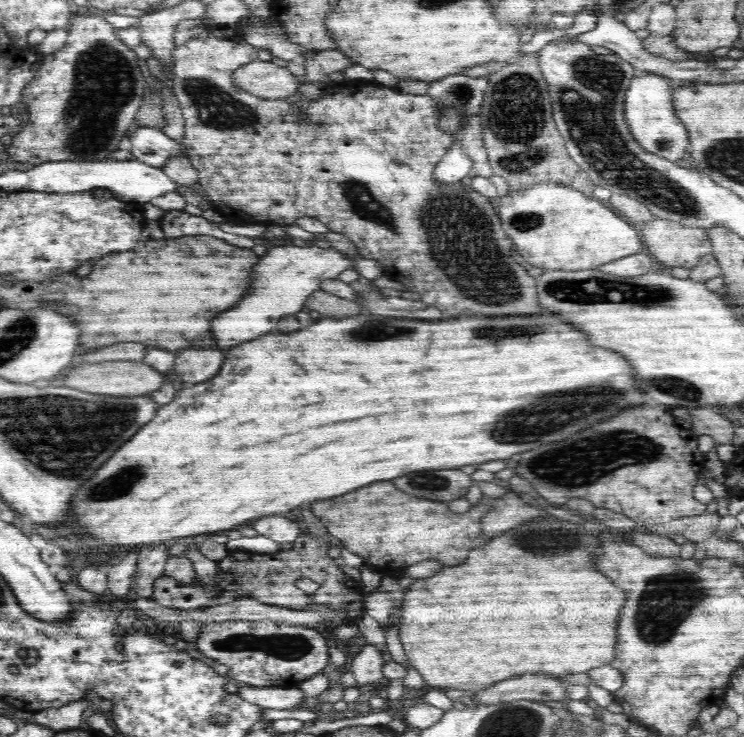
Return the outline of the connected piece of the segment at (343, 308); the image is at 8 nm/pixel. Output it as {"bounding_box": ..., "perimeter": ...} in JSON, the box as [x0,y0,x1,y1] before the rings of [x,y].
{"bounding_box":[305,289,360,318],"perimeter":[[[324,289],[312,292],[305,302],[308,308],[320,312],[322,316],[342,318],[342,316],[356,316],[360,312],[360,304],[357,301],[346,300],[335,294],[330,294]]]}

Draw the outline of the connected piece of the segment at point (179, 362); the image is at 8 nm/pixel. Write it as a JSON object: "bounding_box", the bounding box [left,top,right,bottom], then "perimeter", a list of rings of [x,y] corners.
{"bounding_box":[173,348,224,384],"perimeter":[[[188,348],[178,354],[175,362],[173,369],[180,380],[198,384],[212,378],[220,370],[224,356],[220,350],[212,348]]]}

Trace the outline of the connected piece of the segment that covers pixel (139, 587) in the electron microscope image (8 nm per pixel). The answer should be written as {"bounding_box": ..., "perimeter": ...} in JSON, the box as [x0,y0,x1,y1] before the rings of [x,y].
{"bounding_box":[131,542,168,598],"perimeter":[[[168,542],[160,544],[158,548],[152,546],[142,546],[138,553],[138,564],[133,576],[133,585],[131,590],[140,598],[151,598],[154,590],[154,580],[164,574],[168,556]]]}

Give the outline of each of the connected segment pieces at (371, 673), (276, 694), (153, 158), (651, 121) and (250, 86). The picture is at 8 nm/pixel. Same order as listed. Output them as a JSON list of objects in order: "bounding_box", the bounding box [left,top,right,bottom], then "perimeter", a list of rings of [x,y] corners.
[{"bounding_box":[350,642,385,686],"perimeter":[[[366,642],[353,660],[350,671],[354,673],[357,686],[382,682],[385,662],[382,660],[382,651],[373,644]]]},{"bounding_box":[237,684,306,710],"perimeter":[[[241,684],[237,694],[248,703],[264,708],[278,710],[300,710],[306,695],[299,688],[278,688],[265,686],[264,688]]]},{"bounding_box":[127,126,186,168],"perimeter":[[[142,126],[129,132],[127,136],[132,143],[132,158],[156,168],[168,164],[172,156],[186,154],[180,141],[168,137],[158,128]]]},{"bounding_box":[625,73,689,162],"perimeter":[[[637,73],[625,92],[625,119],[634,140],[646,152],[670,162],[680,160],[688,152],[689,133],[676,114],[672,102],[673,90],[678,87],[665,77],[651,73]]]},{"bounding_box":[233,59,302,100],"perimeter":[[[260,59],[234,70],[233,83],[248,94],[270,100],[293,96],[302,84],[286,67]]]}]

